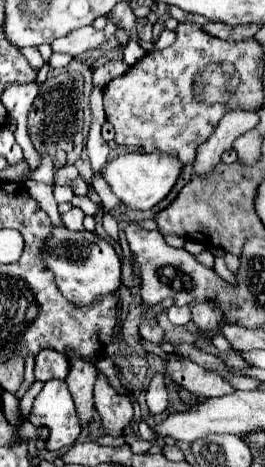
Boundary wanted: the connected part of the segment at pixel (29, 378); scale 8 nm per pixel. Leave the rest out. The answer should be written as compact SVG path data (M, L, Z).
M33 355L26 356L24 380L20 389L16 393L16 400L18 400L18 410L20 410L20 400L22 400L22 396L26 394L26 391L35 382L34 365L35 365L35 357Z

